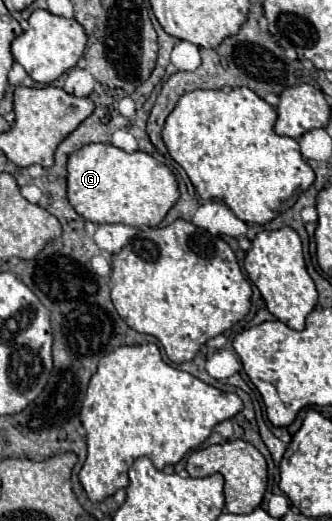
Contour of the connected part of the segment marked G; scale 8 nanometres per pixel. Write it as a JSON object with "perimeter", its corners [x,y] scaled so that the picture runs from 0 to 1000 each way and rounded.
{"perimeter":[[[262,276],[208,299],[202,380],[232,411],[292,430],[473,434],[539,380],[521,330],[437,292],[377,292],[340,276]]]}

